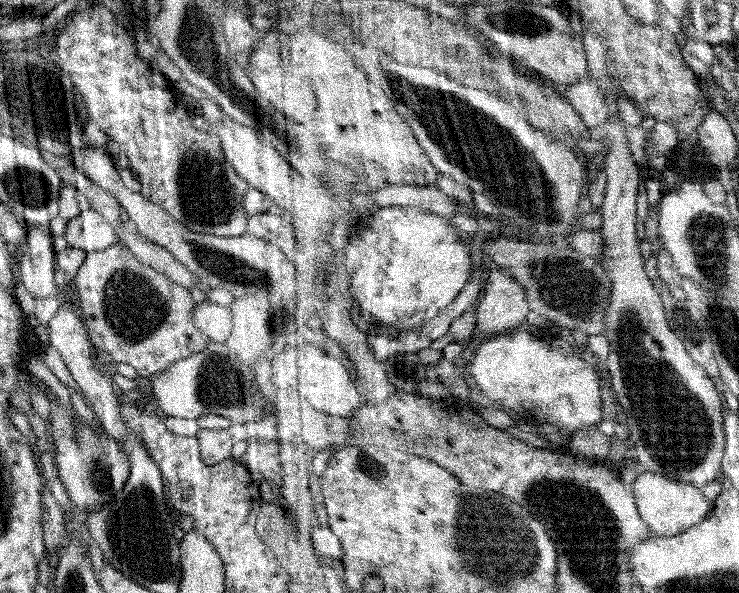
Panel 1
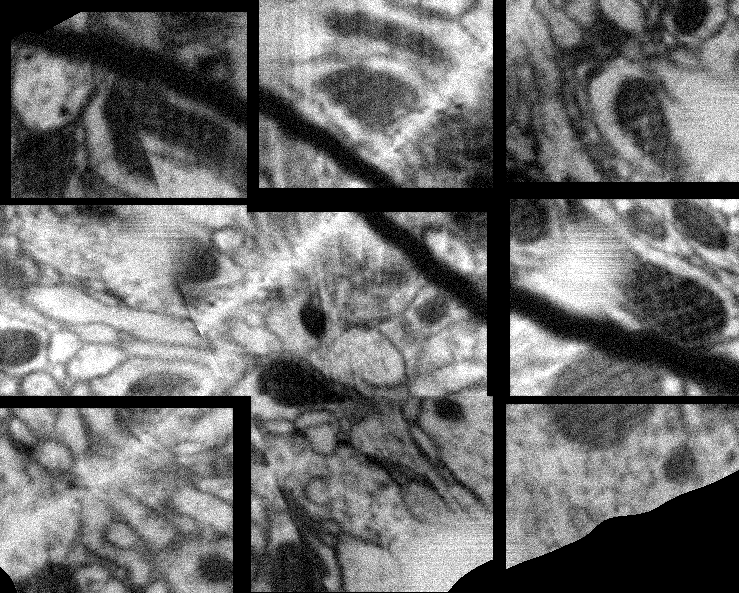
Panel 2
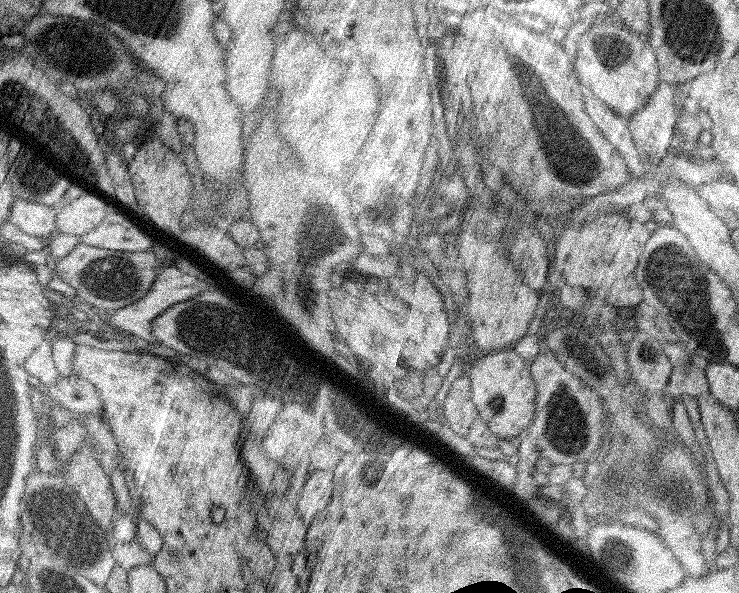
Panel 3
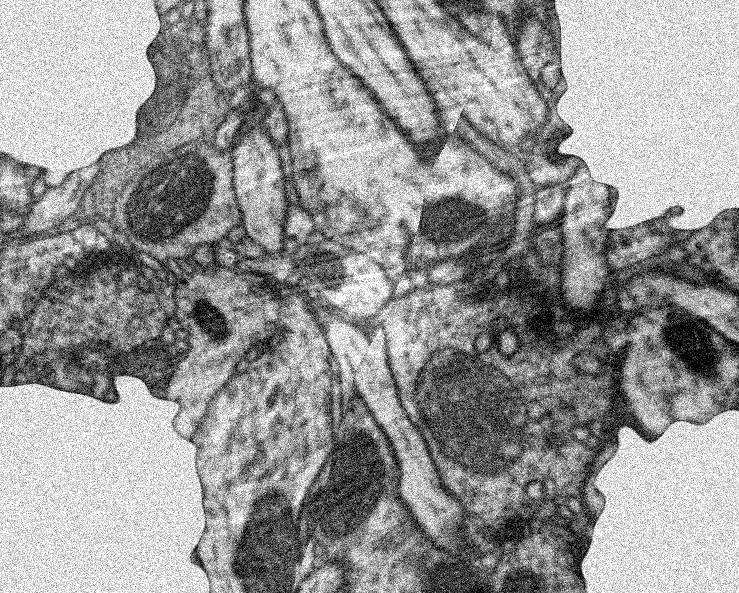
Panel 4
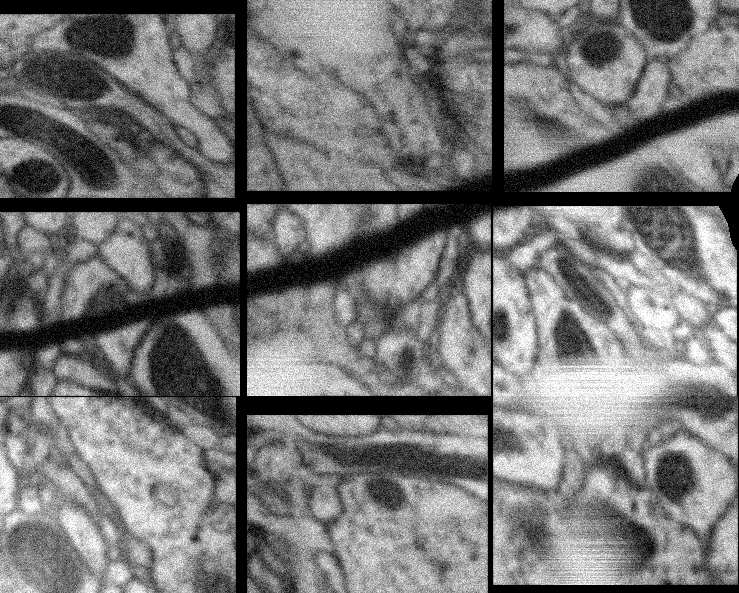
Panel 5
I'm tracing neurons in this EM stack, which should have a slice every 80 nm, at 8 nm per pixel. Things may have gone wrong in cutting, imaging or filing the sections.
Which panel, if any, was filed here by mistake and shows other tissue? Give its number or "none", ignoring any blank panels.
4

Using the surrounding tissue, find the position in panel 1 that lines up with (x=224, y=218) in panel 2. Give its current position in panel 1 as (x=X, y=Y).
(x=264, y=181)

